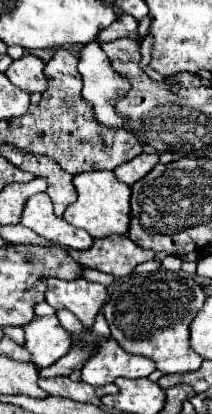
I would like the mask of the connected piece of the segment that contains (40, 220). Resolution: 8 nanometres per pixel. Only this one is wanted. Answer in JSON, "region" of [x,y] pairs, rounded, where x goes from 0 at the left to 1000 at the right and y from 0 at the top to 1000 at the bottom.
{"region":[[[165,469],[118,493],[99,541],[175,560],[193,575],[259,585],[297,599],[410,604],[439,589],[439,575],[401,556],[373,556],[250,517],[250,493],[222,469]]]}

